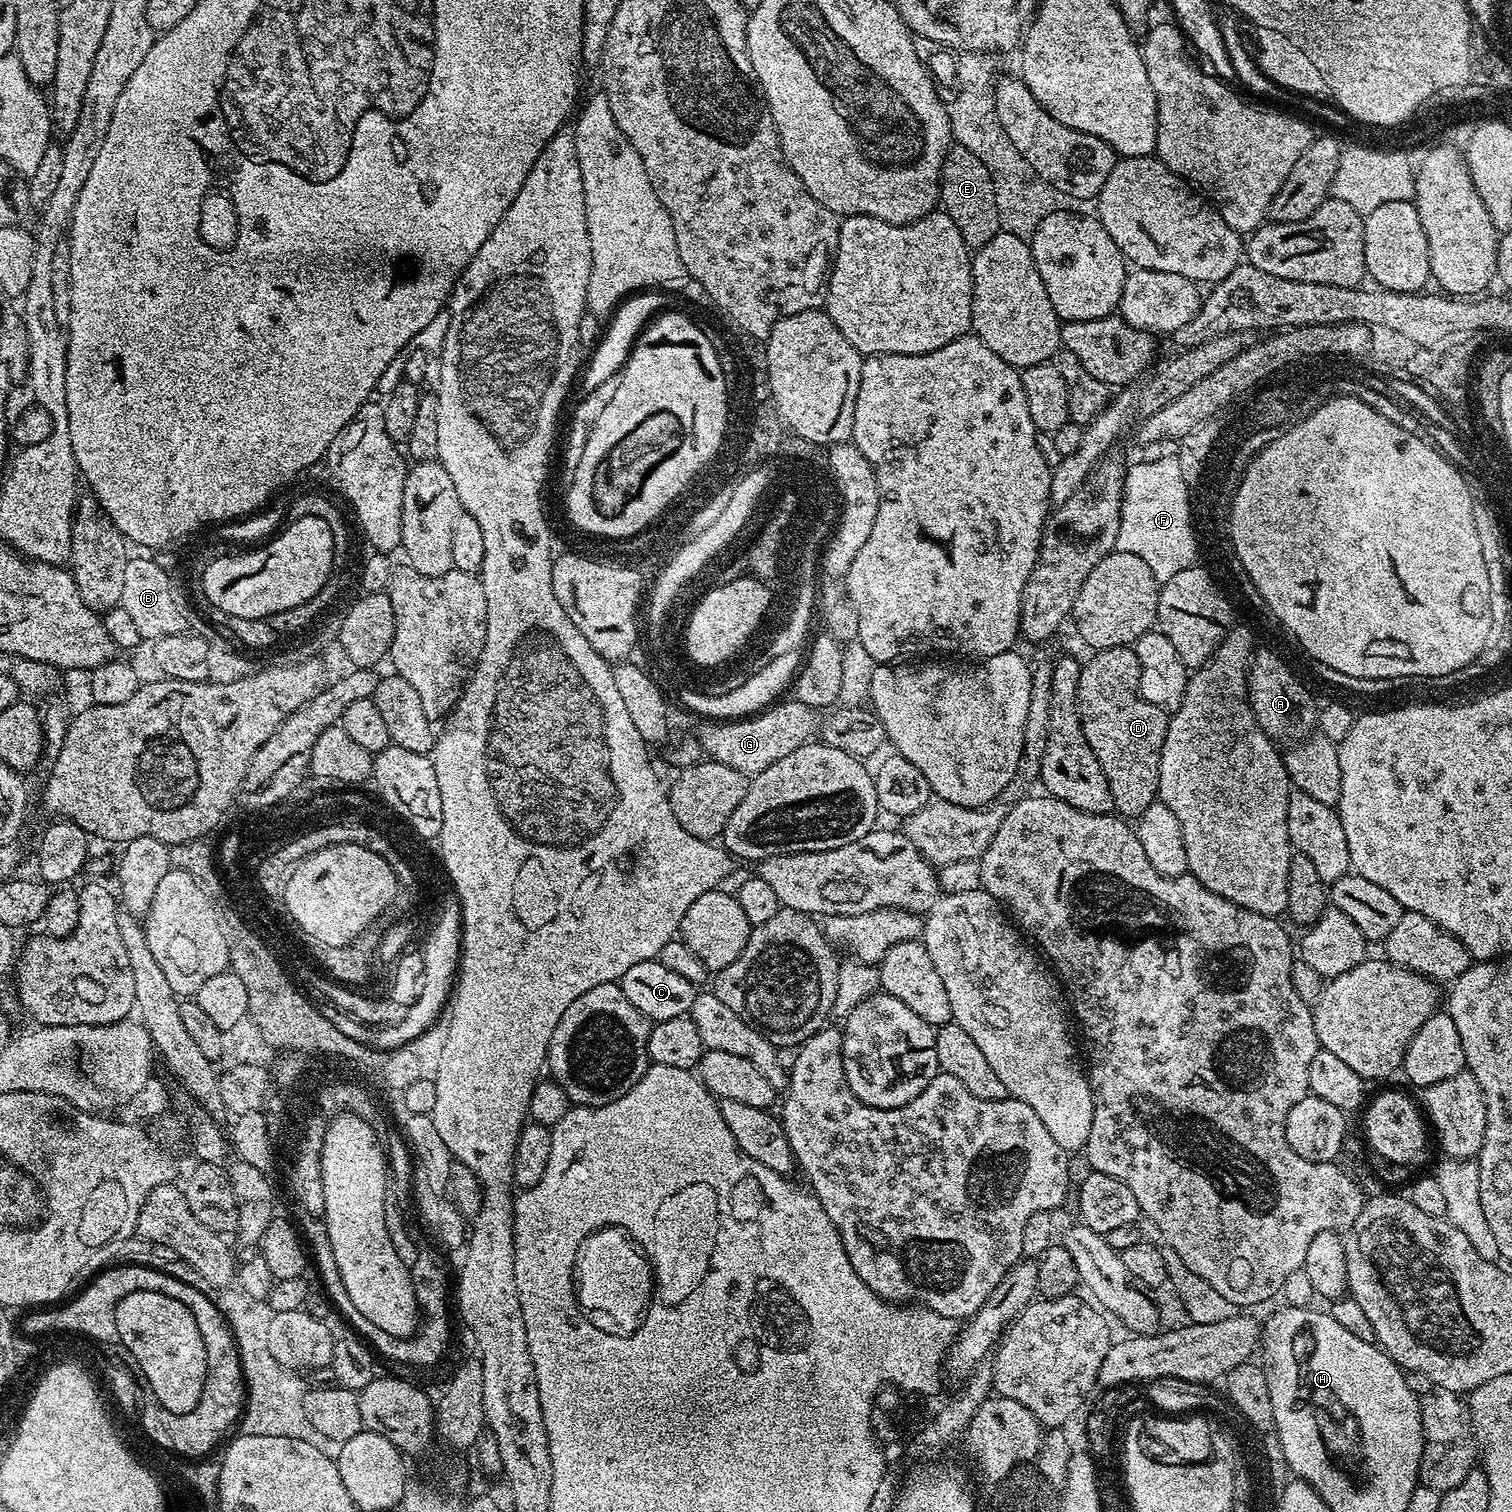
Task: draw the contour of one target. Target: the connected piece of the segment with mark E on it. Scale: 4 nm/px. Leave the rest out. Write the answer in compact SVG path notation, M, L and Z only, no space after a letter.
M957 143L948 149L940 171L939 207L950 218L954 218L954 226L958 226L958 234L962 234L962 242L966 242L969 250L986 246L986 242L990 242L990 238L1001 231L991 172L973 151Z

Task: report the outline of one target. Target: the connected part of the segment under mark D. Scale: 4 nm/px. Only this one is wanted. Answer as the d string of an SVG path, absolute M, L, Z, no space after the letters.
M1135 647L1101 648L1091 655L1088 661L1083 661L1078 678L1076 702L1080 709L1082 734L1086 734L1086 742L1090 742L1090 750L1094 750L1098 766L1102 766L1102 774L1106 774L1106 782L1110 782L1113 809L1121 817L1139 818L1142 810L1146 810L1146 806L1150 806L1158 798L1160 755L1162 742L1166 742L1170 716L1140 696L1140 667Z

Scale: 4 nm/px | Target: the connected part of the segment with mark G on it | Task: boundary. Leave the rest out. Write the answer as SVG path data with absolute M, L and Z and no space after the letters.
M788 698L785 704L780 703L773 703L747 718L701 723L704 724L698 733L701 753L707 759L722 762L722 766L731 766L749 778L774 766L774 762L786 758L786 754L794 754L794 750L817 735L818 712L794 698Z

